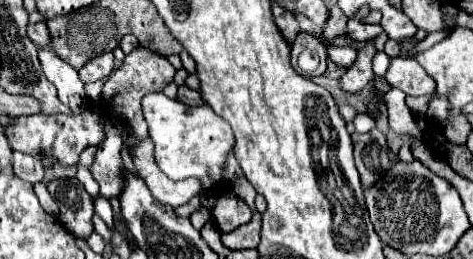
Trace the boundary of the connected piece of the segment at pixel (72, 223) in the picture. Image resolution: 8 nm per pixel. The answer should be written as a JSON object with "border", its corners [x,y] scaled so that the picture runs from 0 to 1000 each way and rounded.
{"border":[[[123,687],[101,703],[101,741],[123,780],[127,857],[144,896],[165,919],[186,919],[195,903],[199,772],[178,734],[165,687]]]}

